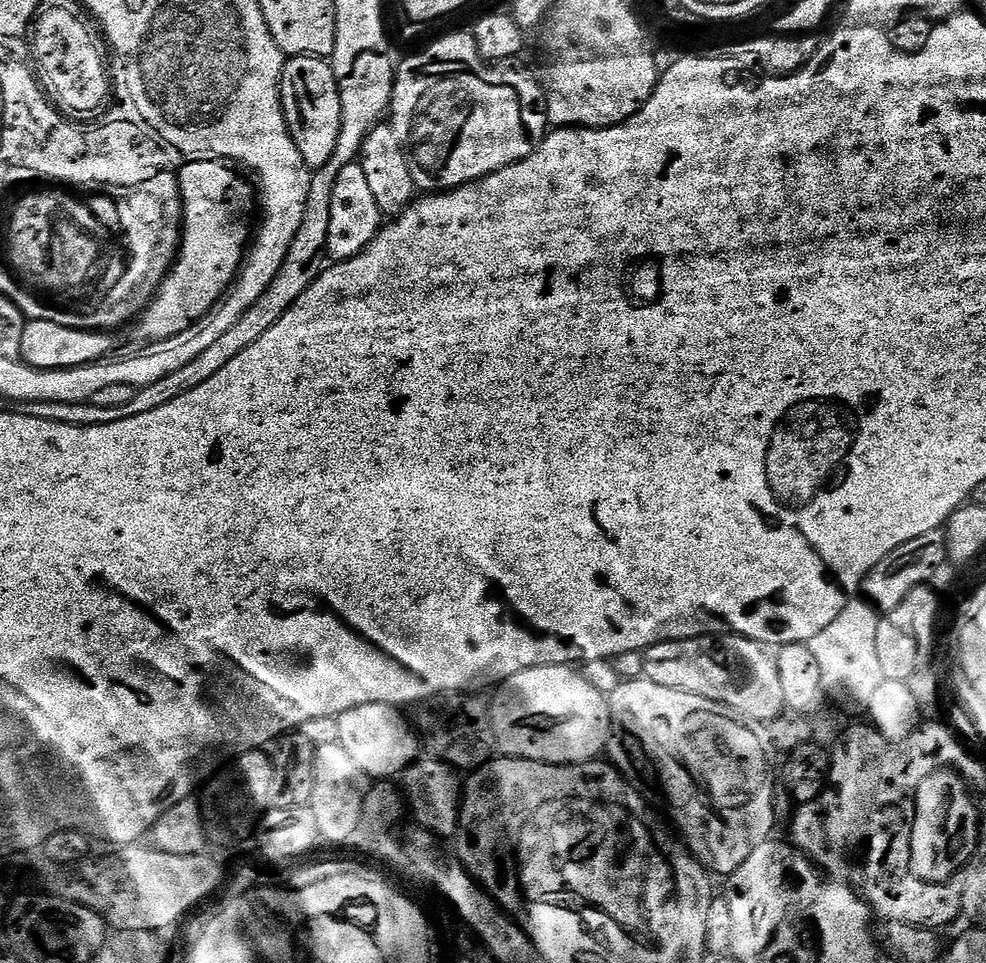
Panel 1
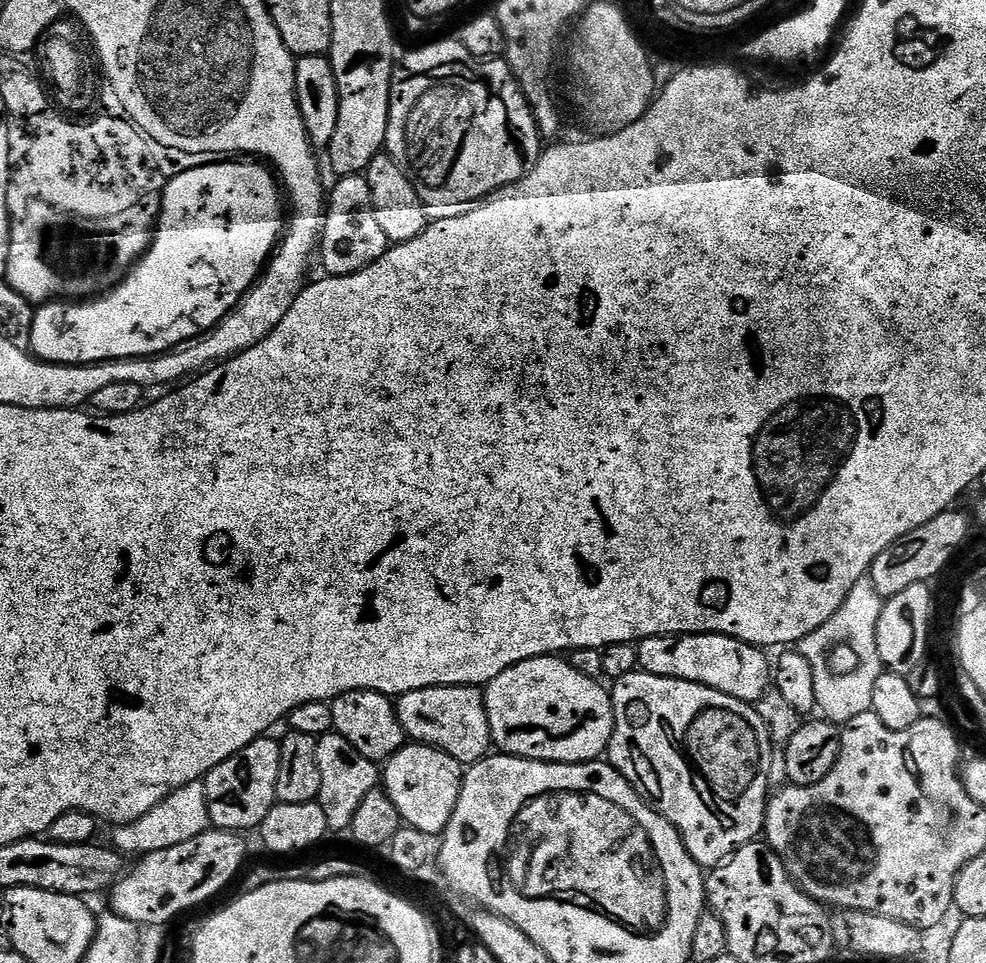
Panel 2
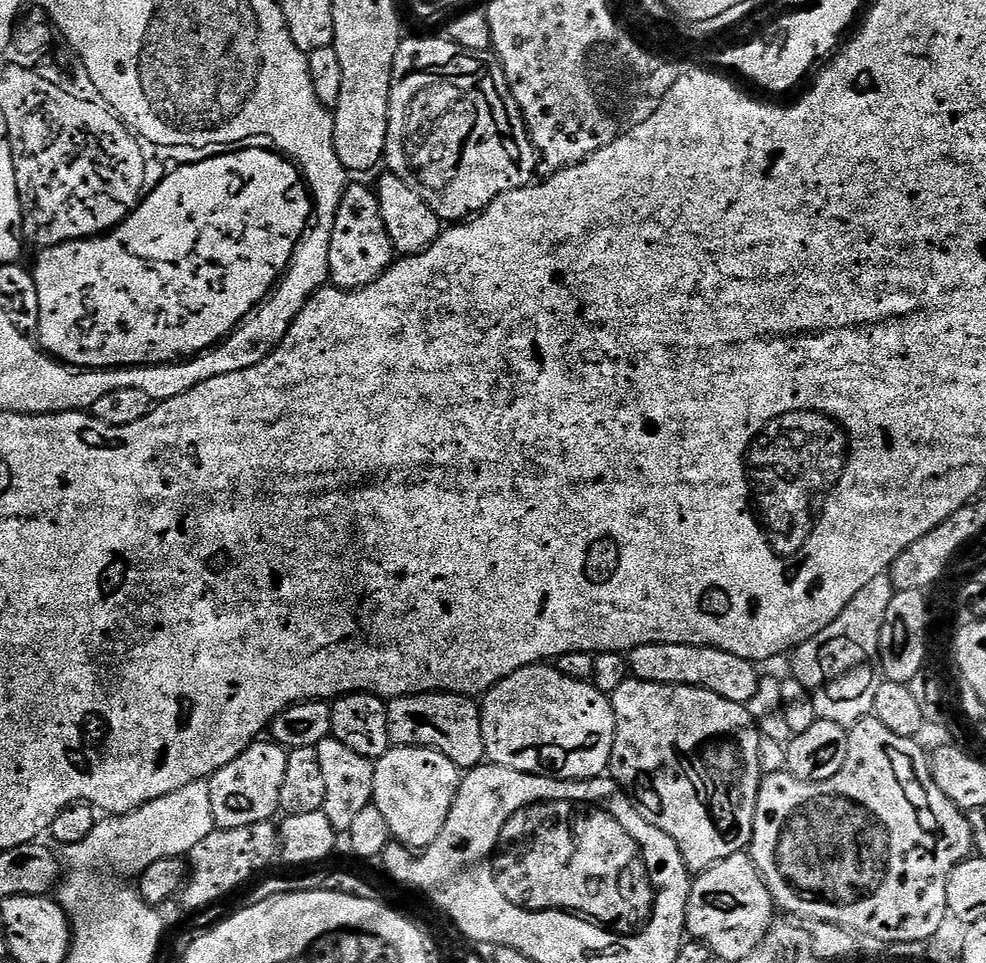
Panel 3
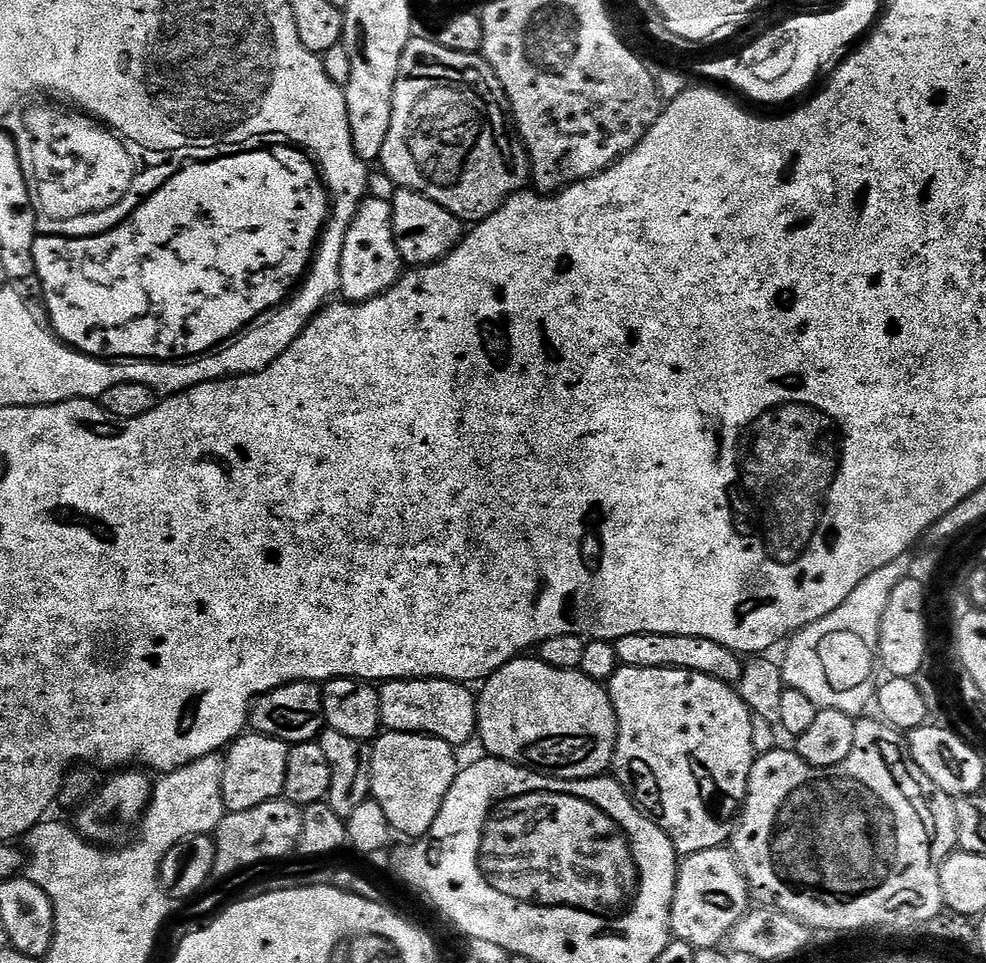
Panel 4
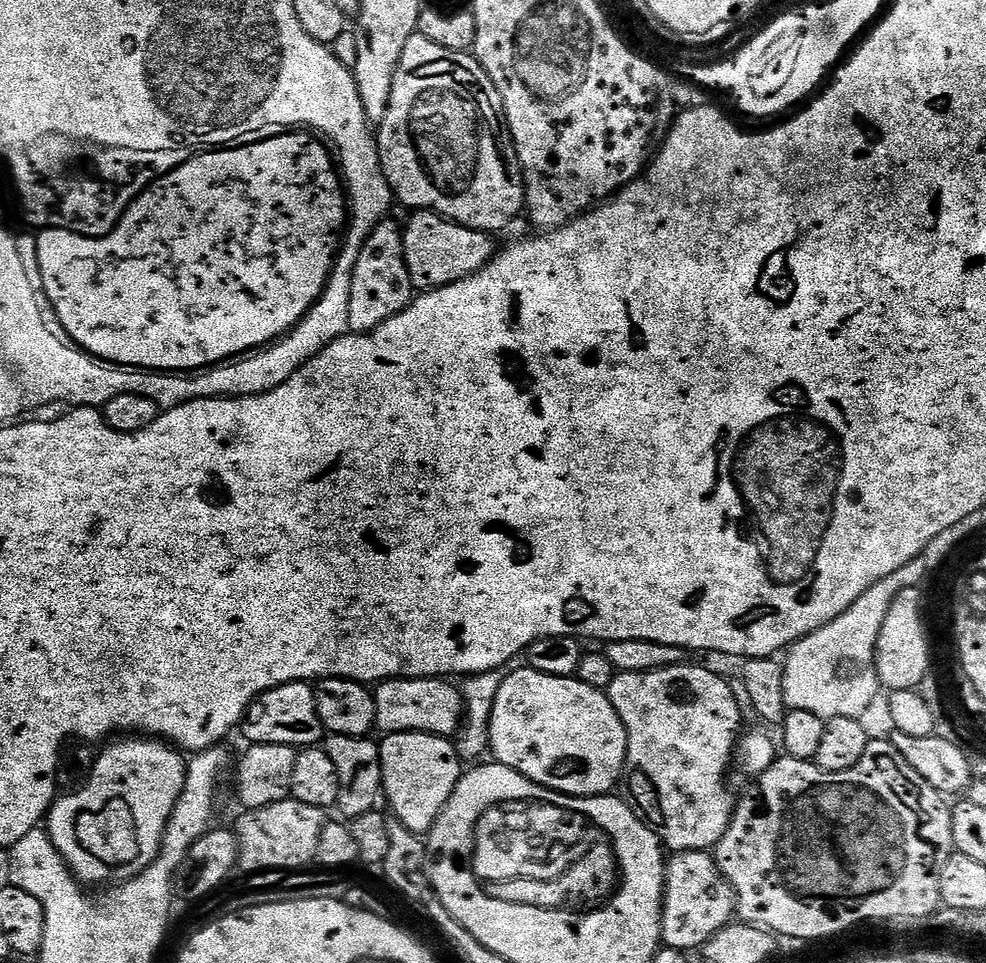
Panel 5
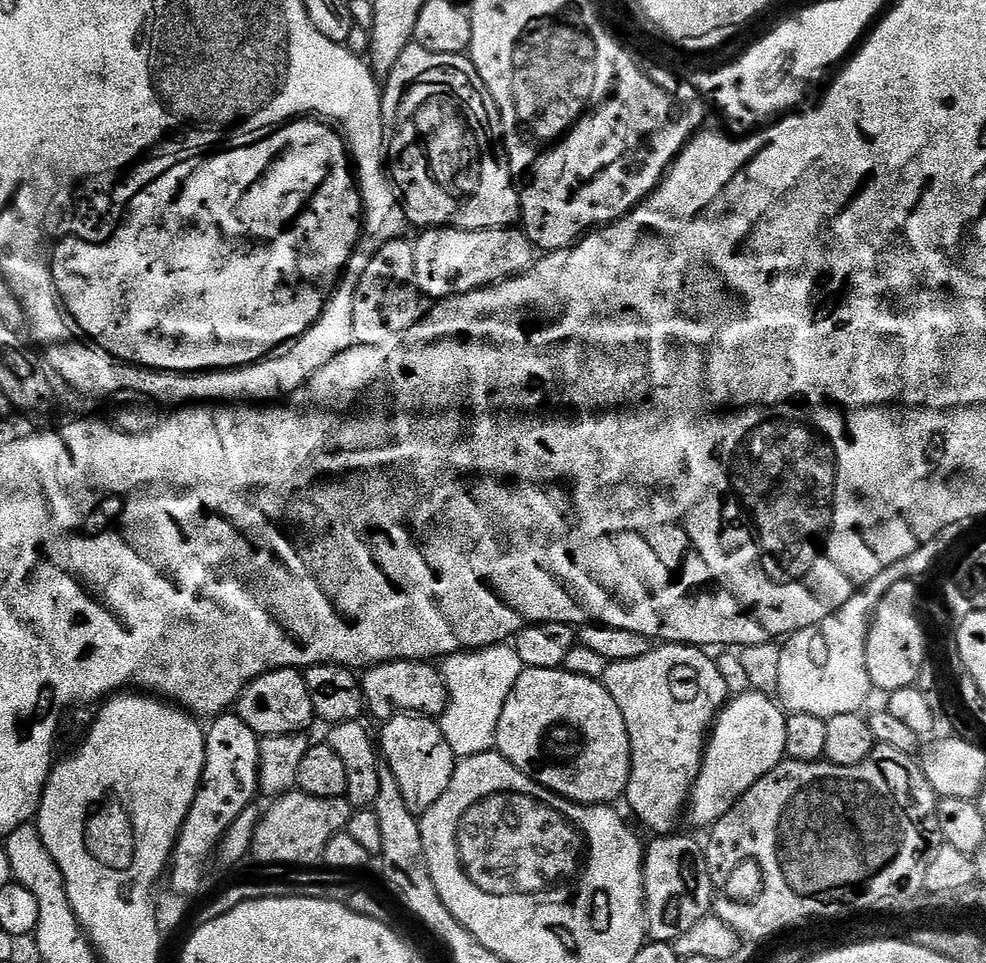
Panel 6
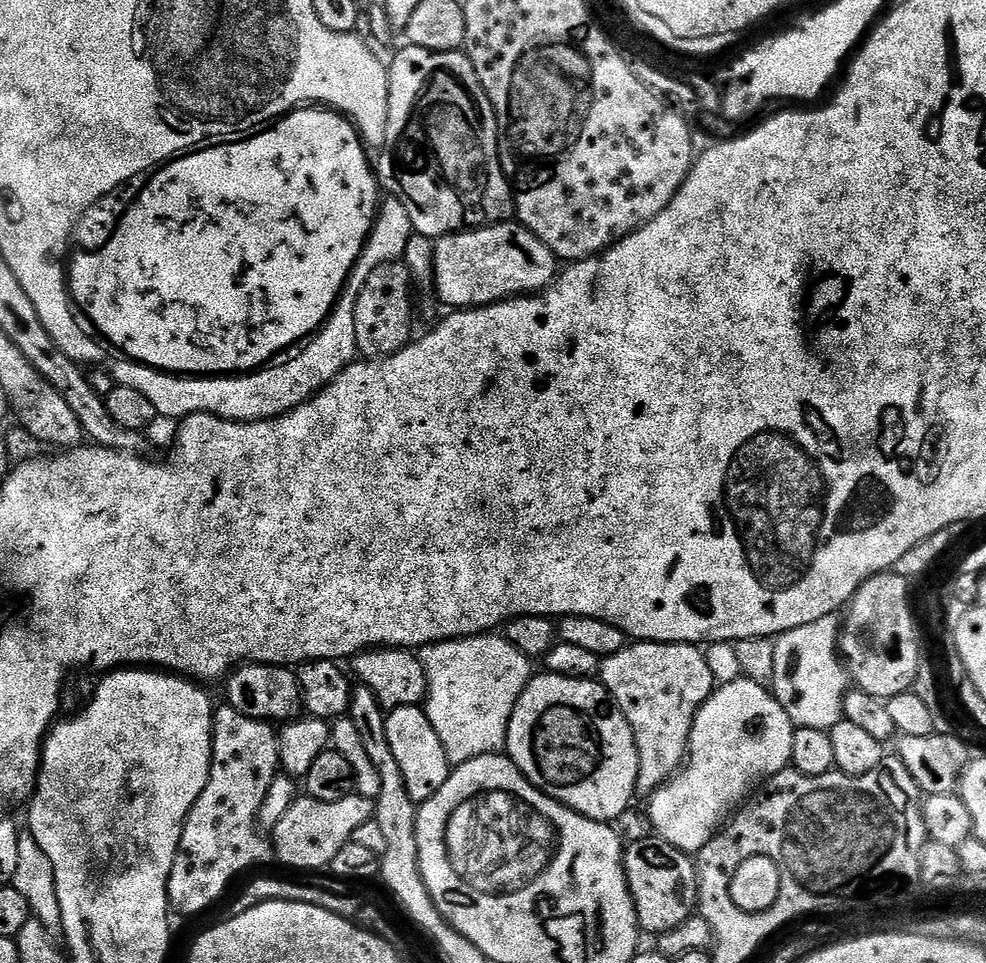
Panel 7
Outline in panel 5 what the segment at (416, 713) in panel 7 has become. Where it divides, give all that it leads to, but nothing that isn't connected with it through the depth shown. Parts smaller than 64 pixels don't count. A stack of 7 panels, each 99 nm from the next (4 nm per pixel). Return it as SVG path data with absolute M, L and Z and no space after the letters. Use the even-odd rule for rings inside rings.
M393 732L383 739L379 741L383 799L388 799L391 815L400 820L406 830L427 834L436 825L446 802L450 802L462 775L456 745L449 737L432 736L429 732Z

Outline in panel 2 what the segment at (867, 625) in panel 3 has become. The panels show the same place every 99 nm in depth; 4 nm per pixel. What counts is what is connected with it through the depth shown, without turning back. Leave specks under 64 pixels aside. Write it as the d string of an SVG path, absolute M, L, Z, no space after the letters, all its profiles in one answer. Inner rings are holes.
M862 579L850 590L850 594L844 600L844 605L821 628L814 630L798 645L799 652L804 655L806 662L810 662L810 670L814 672L817 709L821 713L824 711L823 715L837 726L847 725L844 724L847 720L856 720L864 711L867 713L871 709L874 682L878 682L882 671L876 631L878 618L883 609L884 600L878 594L878 590L874 590L871 579Z

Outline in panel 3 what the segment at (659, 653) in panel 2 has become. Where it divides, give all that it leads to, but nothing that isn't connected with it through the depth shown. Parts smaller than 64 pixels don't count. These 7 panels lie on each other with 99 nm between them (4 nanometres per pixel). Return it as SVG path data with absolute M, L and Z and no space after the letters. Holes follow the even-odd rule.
M647 644L627 653L631 675L638 680L655 684L689 684L705 688L730 702L747 705L758 690L761 673L756 672L753 661L735 656L721 648L710 648L699 644Z

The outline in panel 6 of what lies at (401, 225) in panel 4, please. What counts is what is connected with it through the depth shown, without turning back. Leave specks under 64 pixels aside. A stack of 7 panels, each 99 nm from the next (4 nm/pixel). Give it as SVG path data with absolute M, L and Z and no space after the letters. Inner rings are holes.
M516 226L474 230L473 232L467 232L465 228L425 228L419 235L420 237L412 244L416 285L421 297L428 299L429 296L429 301L432 302L449 300L451 296L461 296L479 288L486 288L489 284L501 284L504 280L522 275L534 263L532 243Z

